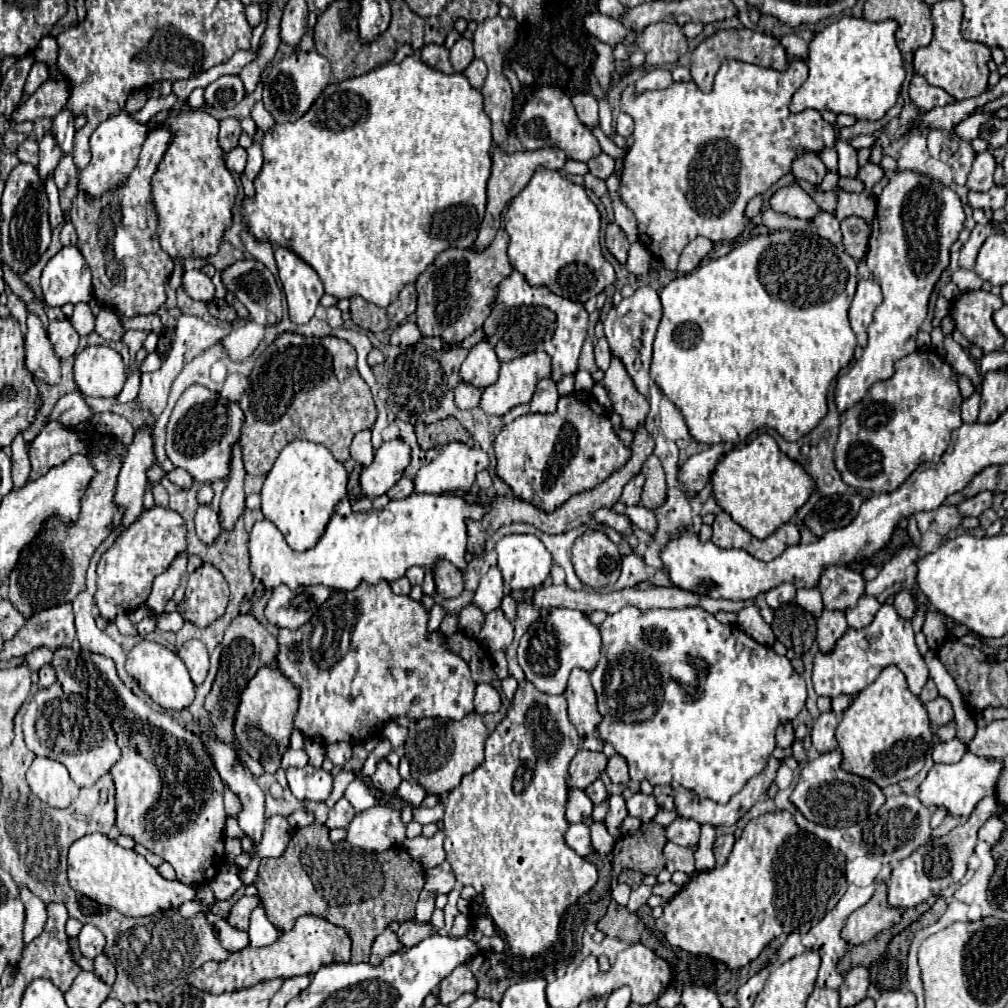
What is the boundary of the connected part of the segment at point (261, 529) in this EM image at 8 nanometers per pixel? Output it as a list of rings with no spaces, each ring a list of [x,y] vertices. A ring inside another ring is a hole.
[[[450,492],[450,494],[410,494],[402,500],[390,500],[384,510],[364,510],[364,512],[352,512],[350,516],[334,514],[332,520],[326,526],[326,534],[320,538],[320,542],[308,550],[308,552],[296,552],[292,550],[280,530],[270,522],[262,520],[256,522],[250,532],[250,570],[254,578],[258,578],[266,588],[276,588],[278,584],[286,584],[290,590],[296,590],[300,586],[328,586],[334,590],[354,590],[362,580],[368,584],[376,584],[380,580],[394,582],[406,574],[410,566],[420,568],[436,568],[440,560],[448,560],[456,568],[466,568],[466,520],[480,520],[490,510],[488,504],[482,500],[468,502],[462,494]]]

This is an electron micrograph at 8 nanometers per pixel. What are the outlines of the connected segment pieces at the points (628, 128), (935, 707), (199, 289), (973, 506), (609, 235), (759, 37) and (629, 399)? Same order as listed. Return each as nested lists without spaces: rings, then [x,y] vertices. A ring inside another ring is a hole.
[[[620,112],[618,118],[616,118],[616,130],[618,130],[618,134],[622,134],[624,138],[628,138],[628,136],[632,134],[632,130],[634,130],[634,120],[632,120],[632,116]]]
[[[938,696],[932,702],[928,702],[926,708],[928,708],[928,716],[932,720],[932,726],[936,726],[936,728],[938,726],[944,726],[944,724],[948,724],[948,722],[954,720],[952,704],[946,698],[942,698],[942,696]]]
[[[202,270],[184,272],[182,288],[194,300],[200,300],[200,302],[206,302],[206,304],[214,300],[214,284]]]
[[[980,492],[972,498],[966,498],[962,504],[958,504],[958,510],[962,516],[980,516],[984,510],[988,510],[992,506],[992,492]]]
[[[608,224],[608,228],[606,228],[606,246],[620,264],[626,264],[630,242],[628,242],[626,234],[622,232],[622,228],[618,224]]]
[[[732,28],[732,30],[718,30],[716,34],[704,38],[698,48],[692,52],[692,64],[690,64],[690,72],[692,72],[692,80],[698,84],[698,88],[702,92],[712,90],[714,86],[714,76],[720,68],[720,64],[728,62],[728,60],[740,60],[740,62],[750,62],[750,64],[758,64],[758,66],[766,66],[766,68],[774,68],[774,70],[786,70],[788,66],[788,58],[786,58],[786,50],[780,44],[778,38],[762,34],[762,32],[754,32],[748,28]]]
[[[612,356],[610,368],[606,370],[604,380],[600,382],[614,404],[614,410],[622,416],[622,426],[628,430],[636,430],[638,424],[644,424],[648,414],[648,400],[636,390],[630,374],[624,370],[624,364],[620,358]]]

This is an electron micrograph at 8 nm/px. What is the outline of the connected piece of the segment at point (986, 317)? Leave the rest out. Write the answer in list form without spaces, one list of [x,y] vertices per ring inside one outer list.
[[[986,290],[966,292],[956,298],[952,306],[952,318],[956,328],[964,334],[964,338],[984,352],[1000,350],[1006,342],[1004,334],[992,322],[992,312],[1002,308],[1002,298],[998,294]]]

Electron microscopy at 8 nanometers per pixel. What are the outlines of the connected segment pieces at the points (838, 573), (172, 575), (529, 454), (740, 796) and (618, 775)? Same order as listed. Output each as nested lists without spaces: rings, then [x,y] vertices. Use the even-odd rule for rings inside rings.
[[[828,566],[820,578],[820,592],[826,610],[848,610],[854,608],[858,598],[864,594],[864,578],[846,566]]]
[[[182,552],[182,554],[178,554],[178,556],[172,560],[172,566],[168,566],[168,570],[164,570],[164,574],[158,574],[158,576],[154,578],[152,594],[150,594],[150,598],[146,600],[146,604],[148,604],[156,614],[164,612],[166,602],[172,598],[174,590],[178,588],[180,578],[182,578],[184,572],[186,572],[186,562],[188,562],[188,552]]]
[[[572,392],[560,396],[554,414],[526,414],[506,424],[496,436],[496,474],[514,494],[532,506],[552,512],[570,496],[604,482],[630,458],[630,448],[616,436],[608,412],[592,392]],[[554,456],[554,468],[550,468]]]
[[[770,758],[768,760],[768,764],[766,764],[766,768],[758,774],[758,776],[754,776],[754,778],[750,778],[748,782],[746,782],[746,786],[736,794],[736,796],[732,796],[730,798],[730,802],[728,804],[716,804],[714,800],[708,800],[708,798],[700,798],[700,796],[696,796],[692,790],[688,790],[688,788],[676,788],[674,790],[674,804],[676,804],[676,810],[678,810],[678,814],[682,816],[682,818],[692,818],[692,820],[696,820],[698,824],[712,824],[712,826],[734,826],[764,794],[766,794],[766,790],[770,788],[770,784],[774,782],[774,778],[776,778],[776,772],[778,772],[778,768],[780,768],[780,760],[776,760],[776,758]]]
[[[614,754],[606,766],[606,772],[610,776],[610,780],[614,784],[628,784],[630,776],[628,776],[628,764],[624,762],[624,758],[620,758],[620,754]]]

